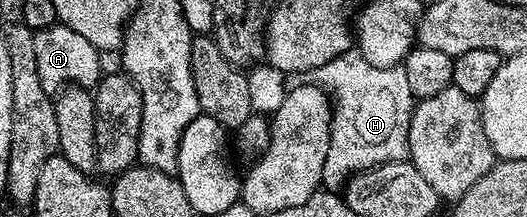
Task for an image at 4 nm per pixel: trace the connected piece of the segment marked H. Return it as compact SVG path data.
M347 55L332 59L324 63L324 67L315 69L312 81L313 84L332 94L328 159L324 159L324 175L322 176L322 185L327 190L341 190L355 173L360 173L364 169L374 169L377 165L383 165L389 161L401 161L409 154L408 127L410 116L414 114L416 99L408 87L408 75L402 65L372 67L372 63L363 61L361 56Z

